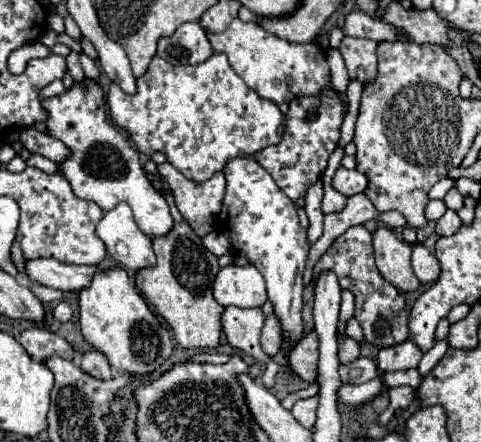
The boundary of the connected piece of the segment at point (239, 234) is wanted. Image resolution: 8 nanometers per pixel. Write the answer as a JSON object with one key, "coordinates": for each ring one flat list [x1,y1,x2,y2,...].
{"coordinates":[[253,156,233,158,223,168,227,180,227,192,223,208,219,212,215,230,225,234,235,254,243,254,263,274,269,300,275,306,275,314,283,326,283,344,297,342,303,332,301,322,301,294,303,294,303,270,307,262,307,234,299,224,297,208,291,198,275,184,271,174,255,162]]}

